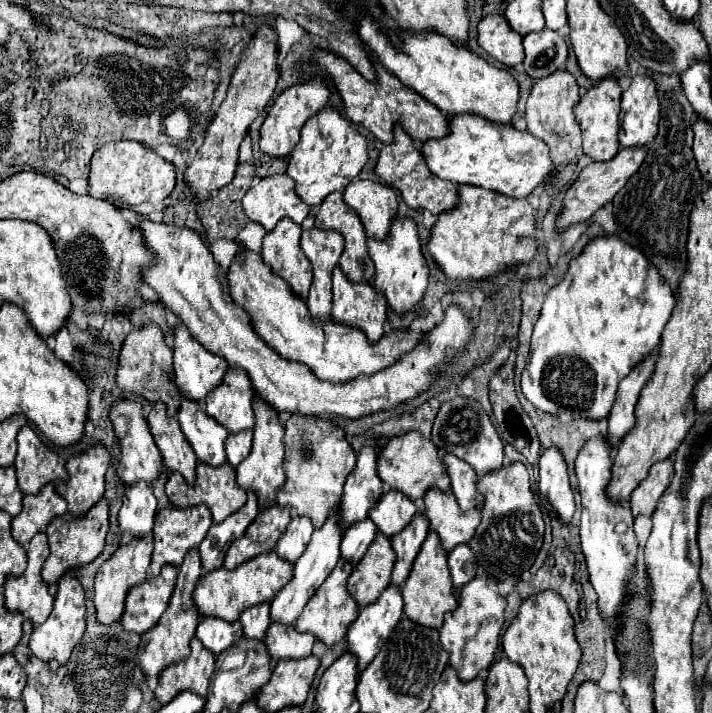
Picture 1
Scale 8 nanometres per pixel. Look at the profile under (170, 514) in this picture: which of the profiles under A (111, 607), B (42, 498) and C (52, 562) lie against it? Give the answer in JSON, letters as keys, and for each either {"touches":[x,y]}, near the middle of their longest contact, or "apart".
{"A":{"touches":[151,556]},"B":"apart","C":"apart"}

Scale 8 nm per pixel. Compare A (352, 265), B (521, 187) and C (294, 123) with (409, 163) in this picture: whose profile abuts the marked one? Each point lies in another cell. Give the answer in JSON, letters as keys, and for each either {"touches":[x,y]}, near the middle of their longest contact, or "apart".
{"A":"apart","B":{"touches":[432,171]},"C":"apart"}

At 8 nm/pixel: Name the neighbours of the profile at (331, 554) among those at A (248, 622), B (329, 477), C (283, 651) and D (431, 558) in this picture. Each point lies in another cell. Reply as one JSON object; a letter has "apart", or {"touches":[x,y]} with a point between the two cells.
{"A":{"touches":[269,614]},"B":{"touches":[326,520]},"C":{"touches":[282,623]},"D":"apart"}

